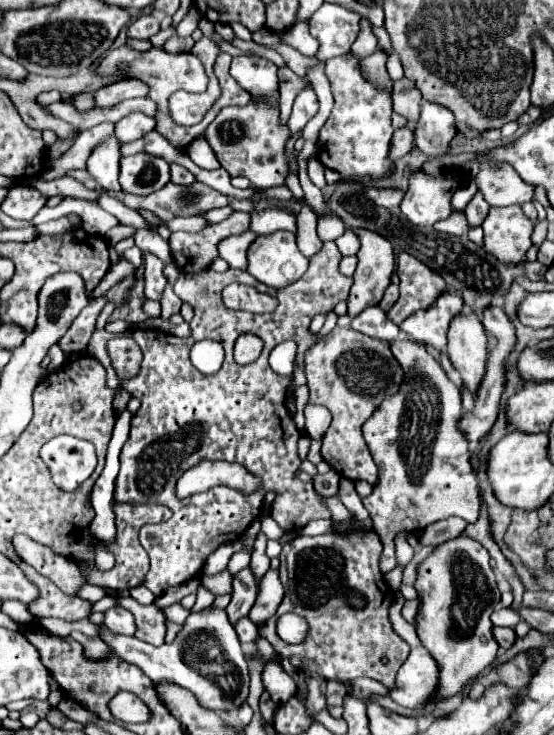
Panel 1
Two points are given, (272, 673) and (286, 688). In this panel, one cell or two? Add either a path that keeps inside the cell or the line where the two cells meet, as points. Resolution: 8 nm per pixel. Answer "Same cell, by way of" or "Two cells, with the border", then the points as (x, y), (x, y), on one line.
Same cell, by way of (280, 681)

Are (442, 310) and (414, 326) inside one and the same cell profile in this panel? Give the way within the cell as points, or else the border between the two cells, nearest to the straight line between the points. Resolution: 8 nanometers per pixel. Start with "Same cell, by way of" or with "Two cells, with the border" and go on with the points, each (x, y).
Same cell, by way of (444, 320)

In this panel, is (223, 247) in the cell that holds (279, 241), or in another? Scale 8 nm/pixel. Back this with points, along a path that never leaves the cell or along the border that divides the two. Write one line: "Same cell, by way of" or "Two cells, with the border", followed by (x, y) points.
Two cells, with the border (247, 271), (248, 248), (250, 248), (250, 246), (254, 243), (254, 240), (257, 240), (259, 238), (259, 235)

